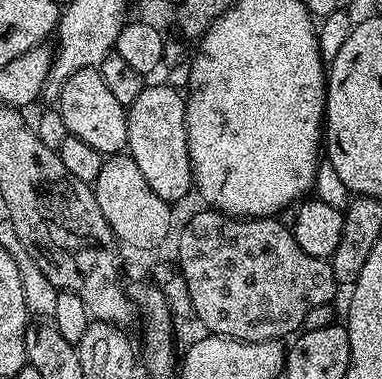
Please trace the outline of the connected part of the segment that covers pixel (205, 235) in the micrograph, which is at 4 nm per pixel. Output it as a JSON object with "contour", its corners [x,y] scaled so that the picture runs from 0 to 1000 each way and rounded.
{"contour":[[[534,551],[537,557],[516,557],[484,588],[484,602],[474,609],[474,623],[463,631],[463,673],[458,670],[458,691],[474,707],[479,731],[490,731],[490,765],[500,770],[500,805],[505,807],[505,828],[513,850],[526,850],[537,860],[534,871],[550,884],[589,884],[597,894],[634,894],[636,900],[699,900],[702,894],[743,897],[746,884],[764,887],[770,879],[785,876],[798,858],[798,839],[814,815],[827,815],[832,805],[848,799],[869,802],[872,776],[887,765],[887,749],[877,720],[866,710],[861,686],[838,683],[835,678],[814,678],[804,668],[793,668],[793,657],[783,657],[783,646],[772,636],[764,607],[754,596],[746,599],[733,588],[725,573],[613,573],[589,565],[586,557],[565,551]]]}

